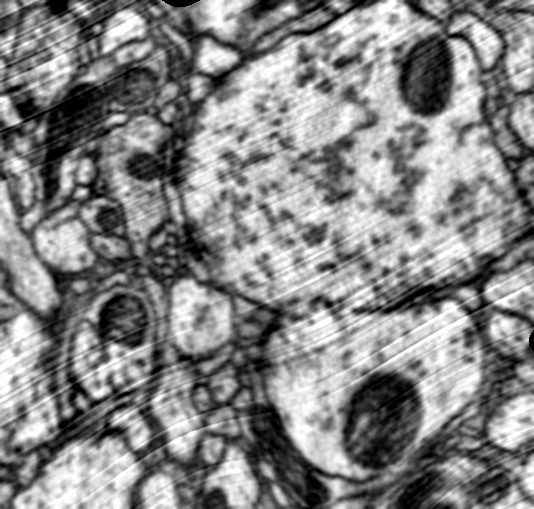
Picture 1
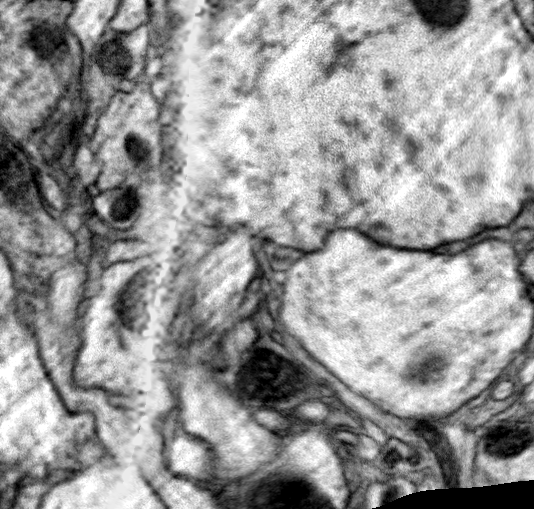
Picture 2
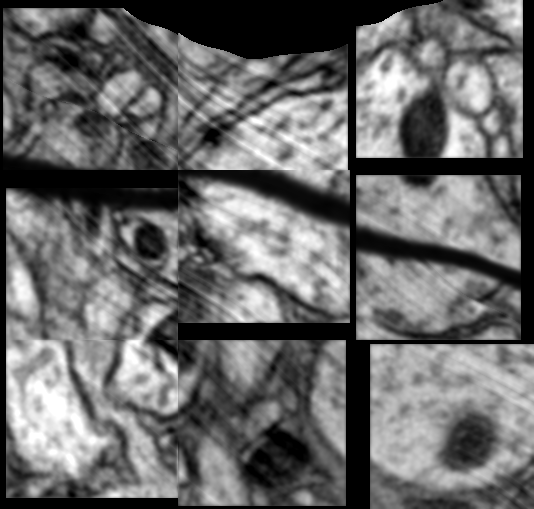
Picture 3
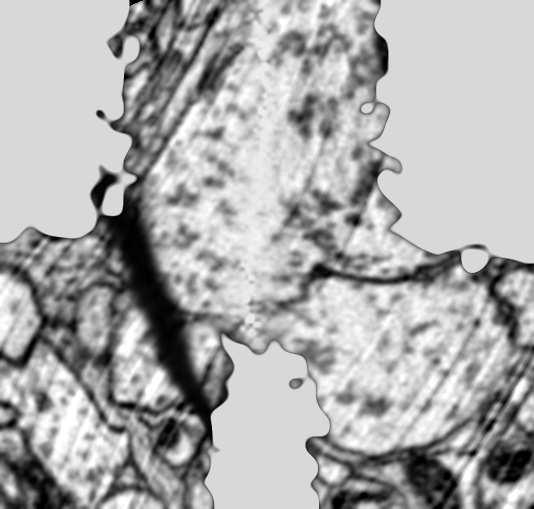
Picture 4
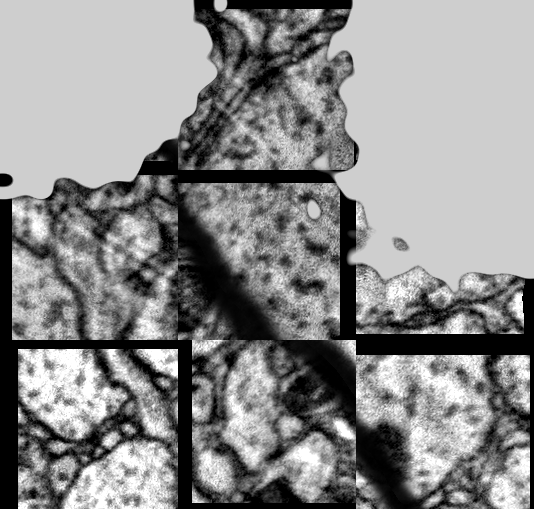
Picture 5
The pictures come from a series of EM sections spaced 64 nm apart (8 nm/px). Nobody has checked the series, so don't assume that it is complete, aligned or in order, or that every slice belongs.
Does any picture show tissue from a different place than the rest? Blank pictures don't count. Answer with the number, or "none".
none

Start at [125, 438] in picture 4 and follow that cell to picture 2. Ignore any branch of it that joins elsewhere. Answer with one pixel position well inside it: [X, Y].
[22, 416]

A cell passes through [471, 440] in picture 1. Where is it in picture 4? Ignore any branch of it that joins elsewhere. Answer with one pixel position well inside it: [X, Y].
[496, 410]

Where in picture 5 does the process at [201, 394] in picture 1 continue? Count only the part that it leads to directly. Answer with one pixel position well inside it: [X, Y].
[281, 360]

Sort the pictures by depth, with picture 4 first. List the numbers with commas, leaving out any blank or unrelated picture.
4, 2, 3, 5, 1

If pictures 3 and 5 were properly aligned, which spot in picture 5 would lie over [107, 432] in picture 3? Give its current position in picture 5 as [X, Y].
[119, 398]

